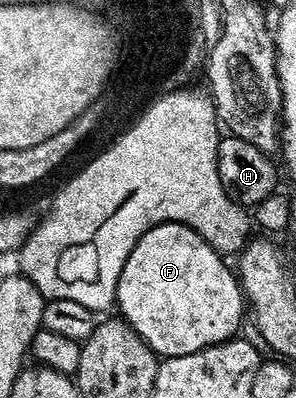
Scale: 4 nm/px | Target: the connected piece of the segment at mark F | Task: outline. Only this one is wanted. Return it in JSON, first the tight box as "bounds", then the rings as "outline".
{"bounds":[115,221,245,359],"outline":[[[166,221],[145,231],[121,269],[115,295],[118,316],[163,359],[232,340],[245,317],[245,298],[238,276],[223,261],[188,225]]]}

